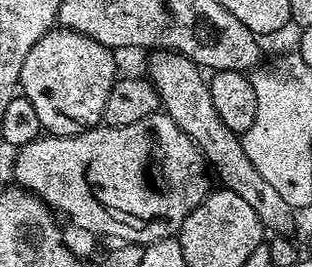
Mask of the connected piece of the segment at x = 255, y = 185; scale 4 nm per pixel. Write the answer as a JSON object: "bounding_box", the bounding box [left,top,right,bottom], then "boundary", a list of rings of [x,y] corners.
{"bounding_box":[148,47,295,235],"boundary":[[[164,47],[150,52],[148,80],[153,82],[161,97],[161,109],[192,141],[197,144],[197,150],[205,156],[206,166],[212,176],[219,180],[220,188],[235,191],[243,200],[255,207],[255,215],[259,215],[262,226],[266,230],[274,229],[277,235],[289,235],[294,231],[293,217],[295,211],[279,196],[279,191],[259,175],[259,170],[247,159],[247,151],[243,151],[241,137],[223,119],[219,119],[219,111],[215,111],[215,102],[211,100],[211,91],[206,74],[201,66],[196,65],[181,53],[172,52]]]}

